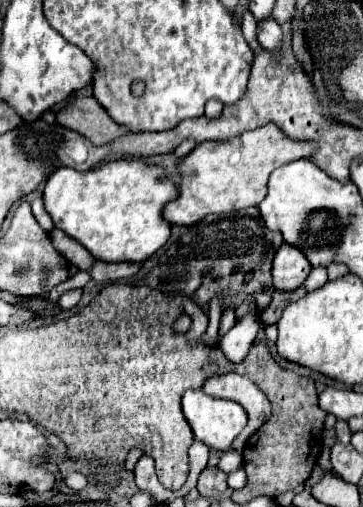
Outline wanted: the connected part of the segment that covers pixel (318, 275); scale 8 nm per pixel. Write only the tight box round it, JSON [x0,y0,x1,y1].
[304,267,328,293]

